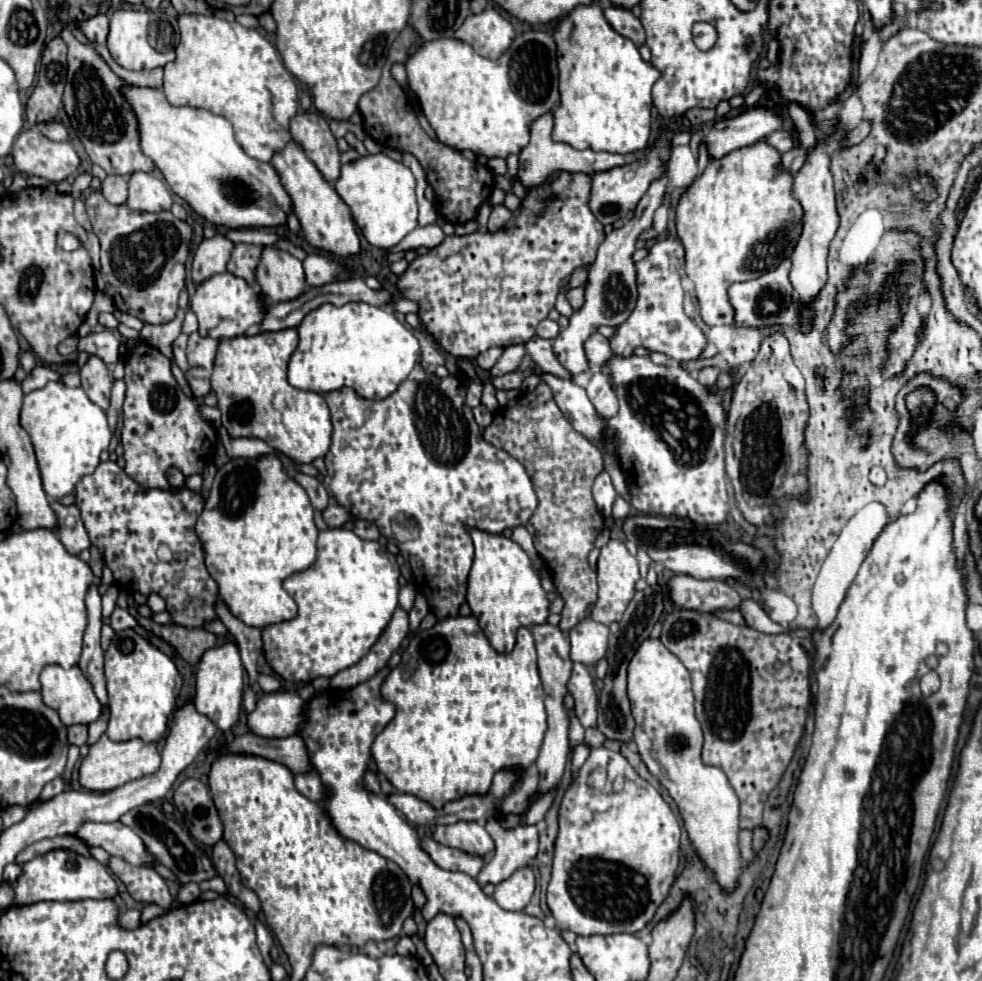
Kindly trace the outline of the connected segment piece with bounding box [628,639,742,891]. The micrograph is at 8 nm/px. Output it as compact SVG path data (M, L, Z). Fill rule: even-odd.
M646 639L628 665L628 699L636 719L634 741L648 771L676 801L690 841L714 873L716 881L732 891L742 869L738 847L740 803L724 771L702 763L702 729L694 715L694 695L688 669L658 639Z

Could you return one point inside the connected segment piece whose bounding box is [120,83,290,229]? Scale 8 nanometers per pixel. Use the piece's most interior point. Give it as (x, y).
(196, 151)

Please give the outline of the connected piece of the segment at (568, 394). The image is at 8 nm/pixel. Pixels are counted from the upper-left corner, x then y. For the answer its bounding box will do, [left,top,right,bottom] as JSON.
[540,373,606,441]

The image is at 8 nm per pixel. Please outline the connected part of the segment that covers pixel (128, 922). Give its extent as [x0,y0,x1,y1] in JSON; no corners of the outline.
[120,909,140,929]

